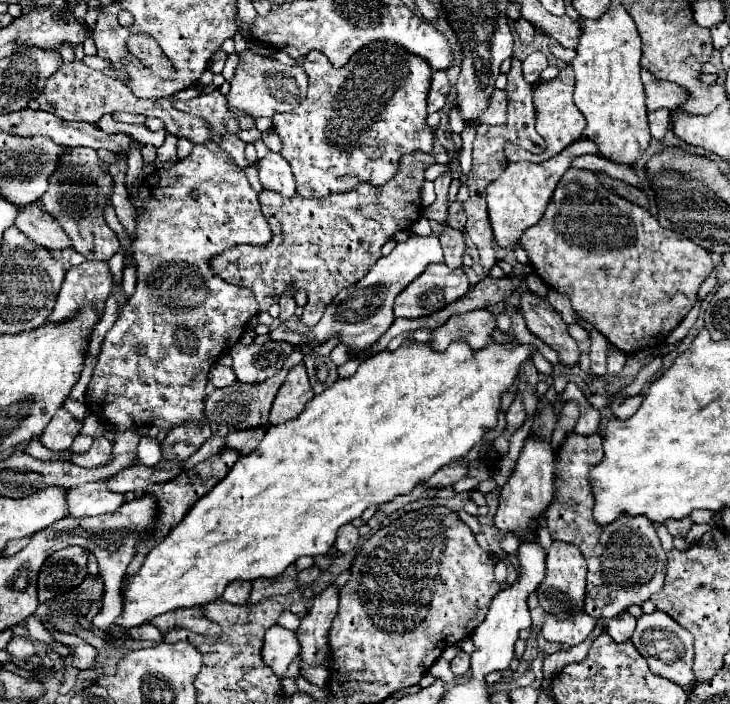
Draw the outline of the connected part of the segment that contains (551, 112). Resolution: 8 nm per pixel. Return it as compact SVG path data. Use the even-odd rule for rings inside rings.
M566 66L560 70L560 74L550 80L550 82L540 82L534 84L534 104L536 104L536 130L542 134L546 140L546 150L542 154L530 154L524 148L518 148L516 144L506 144L506 158L508 162L544 162L546 158L552 158L554 154L562 152L568 144L580 140L582 130L586 128L586 120L582 120L582 114L578 112L574 100L572 100L572 90L574 90L574 70L572 66Z

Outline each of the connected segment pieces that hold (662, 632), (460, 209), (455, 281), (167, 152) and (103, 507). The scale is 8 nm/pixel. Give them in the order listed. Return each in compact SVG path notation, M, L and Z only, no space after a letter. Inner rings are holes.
M656 610L652 614L642 614L638 618L636 632L632 636L632 644L636 650L642 654L642 658L648 662L650 670L662 678L668 678L670 682L688 688L694 684L694 672L692 672L692 662L694 662L694 638L692 634L678 626L676 620L672 620L668 614Z
M454 202L450 204L450 212L448 212L448 224L452 224L452 228L458 228L458 230L464 230L464 222L466 222L466 212L464 212L464 206L462 202Z
M434 264L426 268L406 292L400 292L394 302L396 318L422 318L430 316L450 302L462 298L470 284L462 270L450 270L446 264Z
M168 134L164 144L158 148L158 158L156 158L156 168L170 168L174 162L178 162L176 156L176 136Z
M102 482L82 484L78 488L68 490L68 506L70 516L98 516L112 514L126 502L124 494L112 492Z

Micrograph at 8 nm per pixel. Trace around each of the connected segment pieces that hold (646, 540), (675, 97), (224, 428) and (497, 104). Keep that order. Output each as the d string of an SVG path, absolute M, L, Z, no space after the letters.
M574 430L566 434L558 450L558 478L556 500L548 508L548 532L552 540L570 542L580 548L588 562L588 586L584 610L592 618L614 618L628 610L628 606L642 606L652 594L660 592L666 576L666 552L660 546L654 524L644 516L622 516L606 528L598 528L592 518L594 496L590 494L588 472L604 455L600 434L580 436Z
M642 70L642 84L646 90L646 108L648 110L658 110L658 108L668 108L674 110L678 104L686 102L686 92L674 82L658 80L650 76L650 72Z
M280 370L276 376L270 380L264 380L262 384L238 384L234 382L228 388L216 388L212 394L206 396L206 420L210 424L210 430L214 436L228 436L236 430L246 430L246 428L256 428L262 424L268 424L268 414L274 402L274 396L278 388L282 386L286 378L286 370Z
M494 90L492 98L490 98L490 106L486 108L486 112L482 114L480 124L502 124L506 122L506 92L504 90Z

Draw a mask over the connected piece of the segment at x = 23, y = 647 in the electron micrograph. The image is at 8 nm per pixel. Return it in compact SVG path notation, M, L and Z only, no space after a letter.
M12 636L12 640L8 642L6 650L8 650L8 654L12 654L16 658L22 658L22 660L34 656L34 646L32 646L30 638L22 638L22 636L18 636L18 638Z

